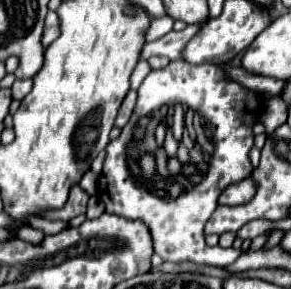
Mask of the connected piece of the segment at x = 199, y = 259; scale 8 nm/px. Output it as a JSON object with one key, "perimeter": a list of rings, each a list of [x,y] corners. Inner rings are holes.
{"perimeter":[[[172,61],[168,67],[150,71],[150,75],[144,79],[144,83],[138,89],[138,103],[134,107],[134,113],[126,127],[122,129],[120,137],[110,141],[106,147],[106,159],[104,169],[100,175],[100,199],[106,205],[108,213],[120,215],[130,221],[144,221],[154,243],[154,253],[162,257],[162,261],[170,263],[196,263],[196,265],[212,265],[212,267],[226,267],[234,263],[240,255],[236,249],[222,249],[220,245],[208,247],[204,241],[204,225],[218,207],[218,195],[228,185],[238,183],[252,173],[250,163],[250,149],[254,145],[254,133],[252,123],[256,121],[258,107],[262,105],[256,91],[244,89],[238,83],[230,81],[224,71],[218,65],[190,65],[186,61]],[[164,105],[186,105],[192,111],[200,113],[200,117],[206,121],[210,129],[210,141],[214,145],[212,155],[204,155],[206,163],[202,163],[204,171],[200,173],[188,173],[188,179],[184,177],[184,187],[170,187],[170,181],[166,183],[166,199],[152,195],[144,187],[140,187],[130,173],[128,161],[126,161],[126,147],[134,139],[134,129],[138,127],[138,121],[146,115],[152,115]]]}

